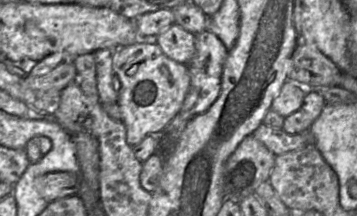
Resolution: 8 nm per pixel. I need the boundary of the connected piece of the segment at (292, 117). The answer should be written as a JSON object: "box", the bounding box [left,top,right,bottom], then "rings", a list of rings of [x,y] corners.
{"box":[282,91,326,134],"rings":[[[310,91],[305,94],[301,107],[285,117],[282,129],[289,134],[308,132],[326,103],[326,100],[320,93]]]}

